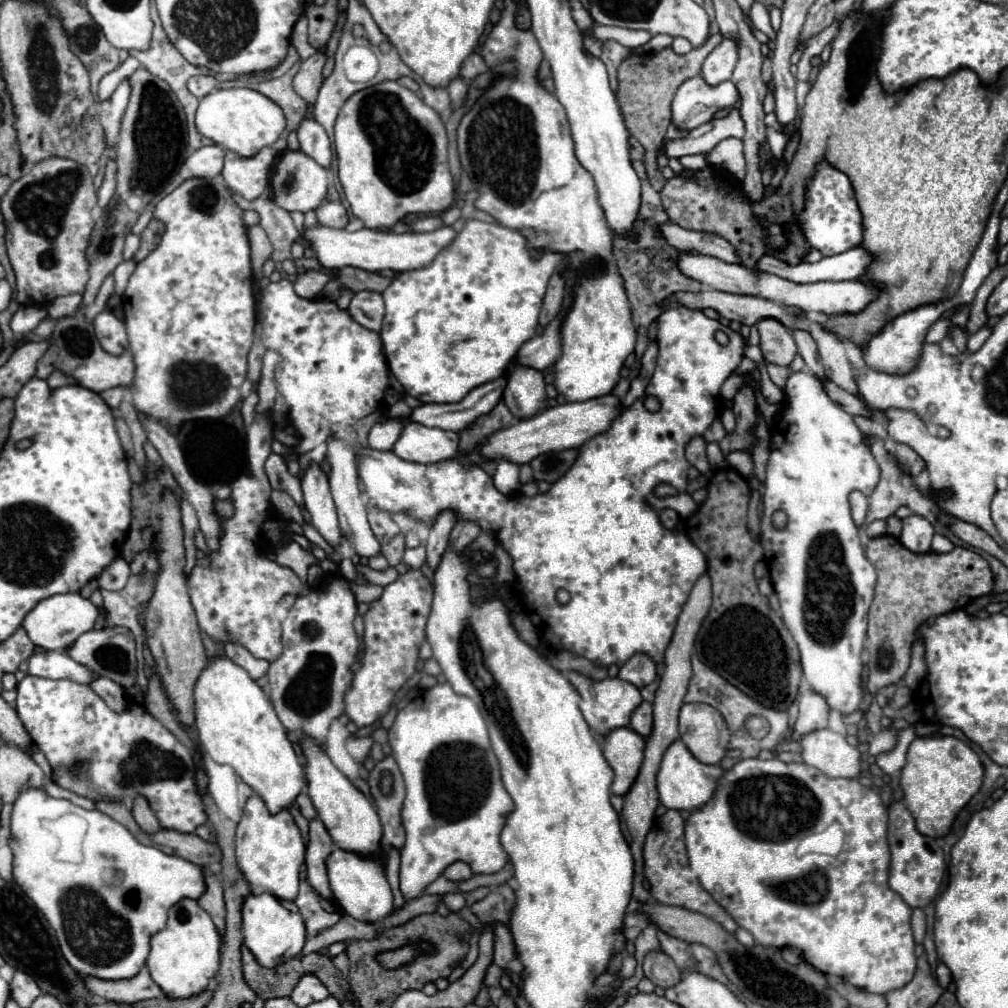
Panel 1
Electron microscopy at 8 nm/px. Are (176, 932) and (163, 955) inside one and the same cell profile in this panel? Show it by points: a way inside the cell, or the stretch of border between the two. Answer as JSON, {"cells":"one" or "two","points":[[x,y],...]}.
{"cells":"one","points":[[170,945]]}

